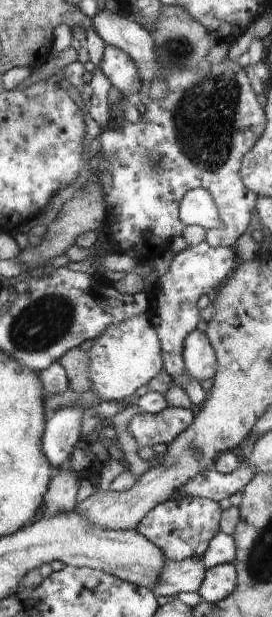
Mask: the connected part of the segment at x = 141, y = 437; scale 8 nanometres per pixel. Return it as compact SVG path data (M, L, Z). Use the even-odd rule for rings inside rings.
M171 405L156 414L139 412L134 415L129 431L139 447L168 446L191 426L195 415L196 410L176 408Z

